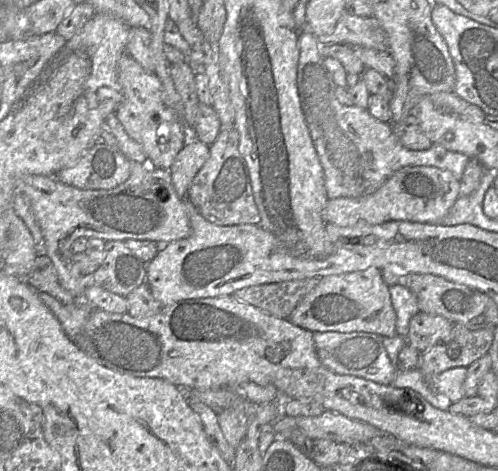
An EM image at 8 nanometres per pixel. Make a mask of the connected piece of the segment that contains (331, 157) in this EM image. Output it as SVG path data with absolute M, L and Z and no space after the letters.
M308 30L299 32L299 61L297 68L297 89L301 108L313 141L320 165L323 170L328 199L341 197L358 198L375 192L394 172L406 166L433 166L450 171L457 180L461 180L470 157L432 144L426 150L405 148L393 134L390 123L373 117L369 110L358 106L344 106L335 96L336 84L326 69L320 55L318 39Z

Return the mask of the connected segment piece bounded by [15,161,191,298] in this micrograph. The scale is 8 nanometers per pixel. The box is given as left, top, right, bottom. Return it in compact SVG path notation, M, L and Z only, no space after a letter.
M130 161L130 166L129 178L113 189L83 190L46 175L26 175L16 184L15 193L27 198L40 226L43 253L51 259L61 286L74 298L83 298L90 279L72 261L71 245L77 238L169 243L183 239L191 232L189 200L176 193L170 171L135 161Z

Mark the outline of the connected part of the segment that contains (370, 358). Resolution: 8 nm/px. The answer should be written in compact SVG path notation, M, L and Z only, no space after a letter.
M312 332L316 352L321 363L341 375L361 377L376 383L388 385L395 378L397 369L389 359L383 336L368 332Z

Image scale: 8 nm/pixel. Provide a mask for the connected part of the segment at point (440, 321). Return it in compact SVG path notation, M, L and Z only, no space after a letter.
M419 311L409 322L406 341L410 346L423 353L446 337L452 328L453 323L447 318Z

